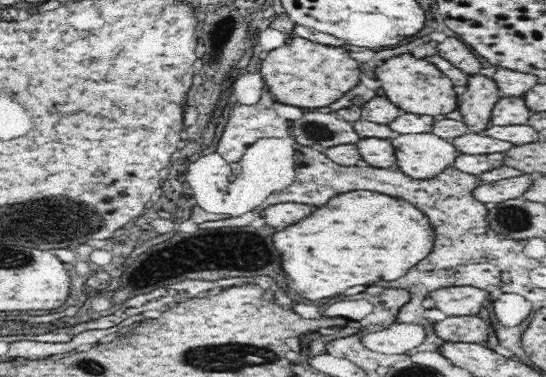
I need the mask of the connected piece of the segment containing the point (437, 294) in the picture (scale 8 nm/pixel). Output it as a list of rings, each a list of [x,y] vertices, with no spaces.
[[[447,286],[429,292],[427,298],[435,300],[439,308],[449,316],[477,316],[489,300],[489,291],[475,286]]]

